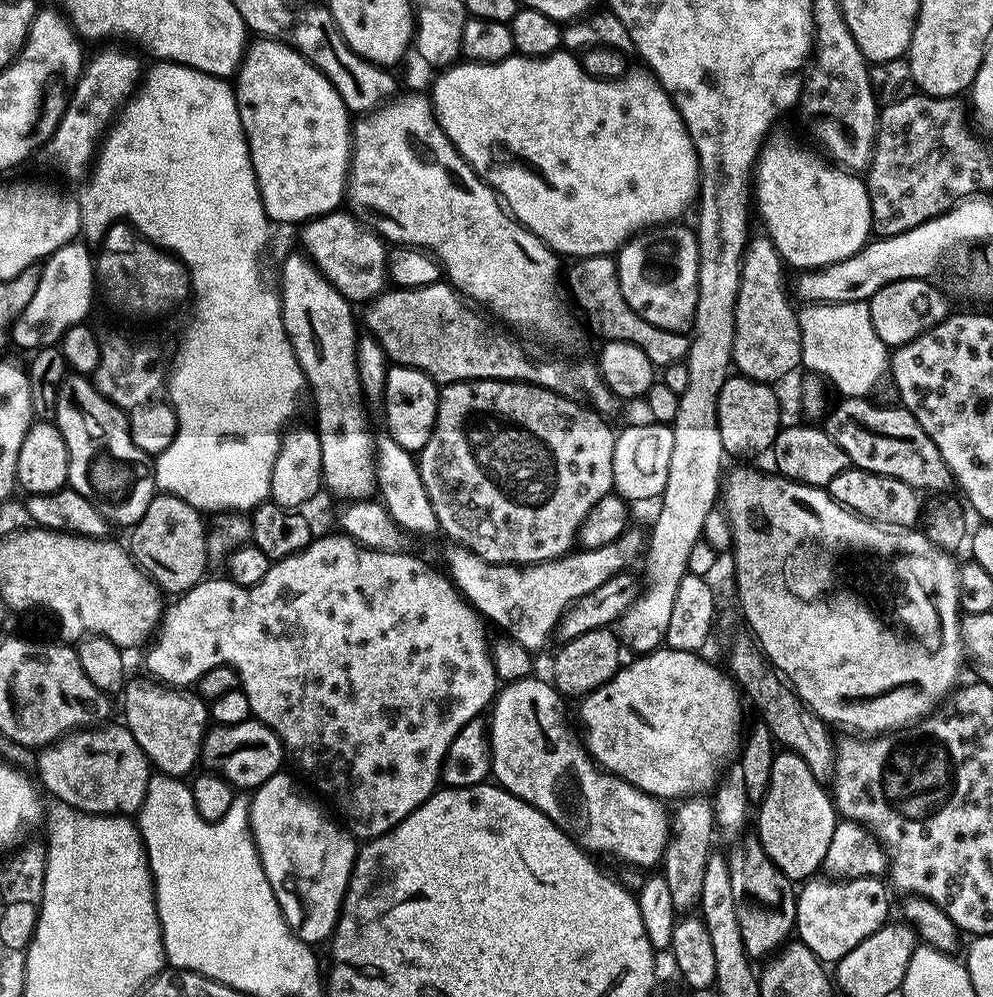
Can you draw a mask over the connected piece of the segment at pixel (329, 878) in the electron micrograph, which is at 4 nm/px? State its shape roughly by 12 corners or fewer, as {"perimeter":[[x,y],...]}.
{"perimeter":[[292,775],[249,820],[284,921],[336,928],[358,844]]}

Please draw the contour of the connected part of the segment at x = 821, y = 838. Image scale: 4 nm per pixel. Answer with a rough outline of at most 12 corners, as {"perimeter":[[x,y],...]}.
{"perimeter":[[777,751],[755,835],[787,880],[824,868],[838,813],[796,752]]}

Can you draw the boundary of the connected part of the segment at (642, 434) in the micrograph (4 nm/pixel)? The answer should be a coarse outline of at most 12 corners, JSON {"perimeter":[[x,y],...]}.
{"perimeter":[[619,429],[612,486],[629,502],[663,496],[674,434]]}

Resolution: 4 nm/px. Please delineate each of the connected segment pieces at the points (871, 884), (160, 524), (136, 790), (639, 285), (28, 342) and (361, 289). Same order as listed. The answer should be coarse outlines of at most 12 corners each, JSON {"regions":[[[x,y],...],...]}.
{"regions":[[[875,876],[809,879],[794,932],[825,965],[889,923]],[[153,496],[130,555],[161,593],[205,579],[201,509]],[[126,726],[39,749],[49,797],[99,816],[139,813],[148,755]],[[684,222],[631,236],[614,256],[646,322],[696,320],[700,243]],[[71,242],[43,261],[12,324],[15,347],[59,345],[94,304],[94,256]],[[348,210],[299,232],[306,254],[349,302],[390,280],[380,233]]]}

